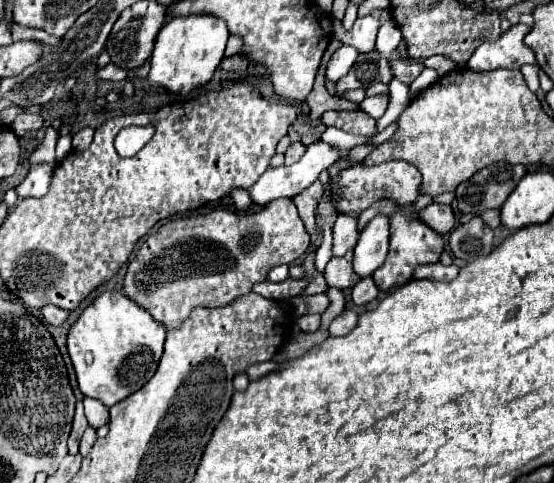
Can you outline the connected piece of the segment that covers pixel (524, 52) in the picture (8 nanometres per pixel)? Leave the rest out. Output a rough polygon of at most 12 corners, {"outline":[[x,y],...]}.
{"outline":[[512,25],[470,57],[472,71],[536,63],[524,43],[528,25]]}

